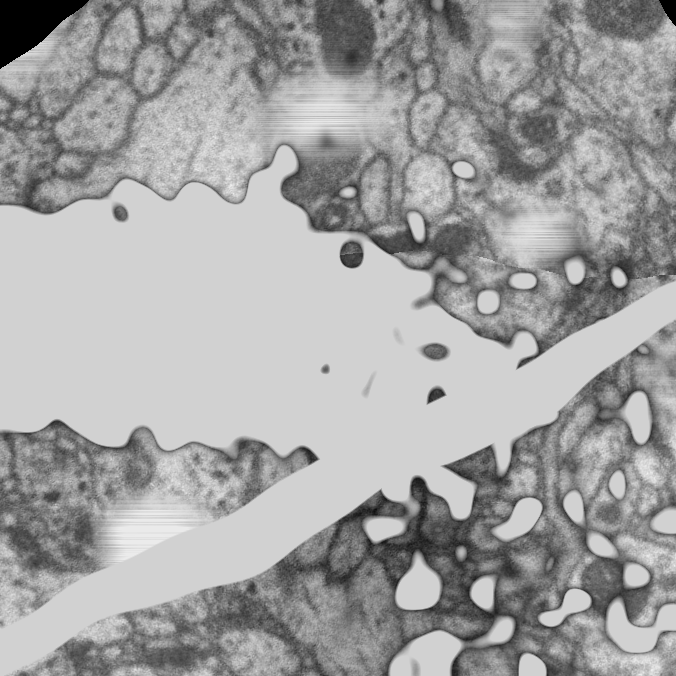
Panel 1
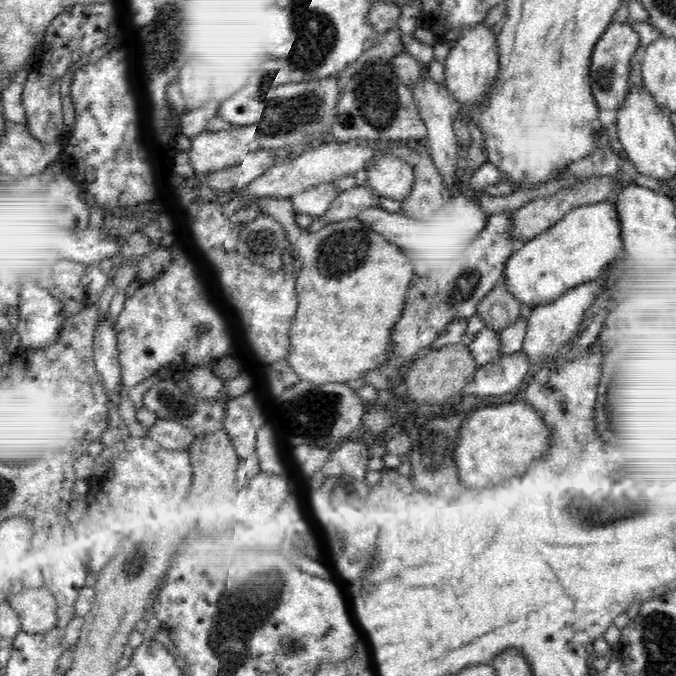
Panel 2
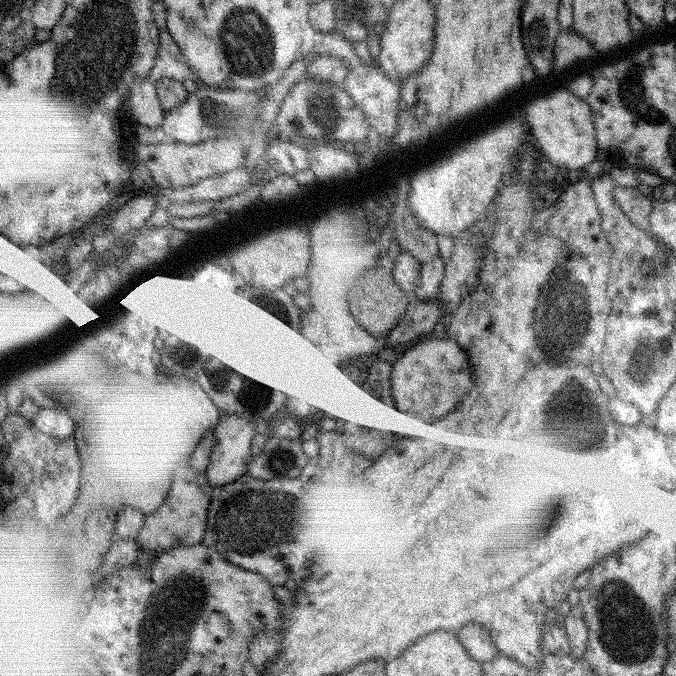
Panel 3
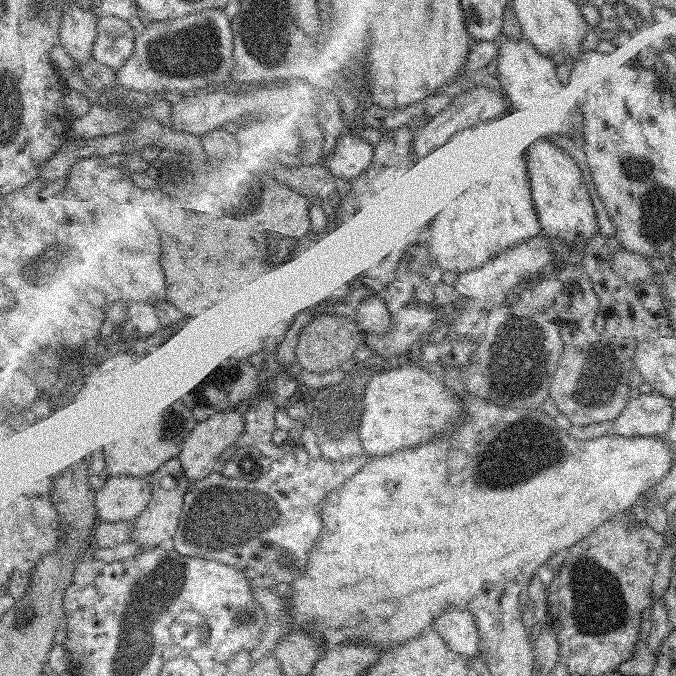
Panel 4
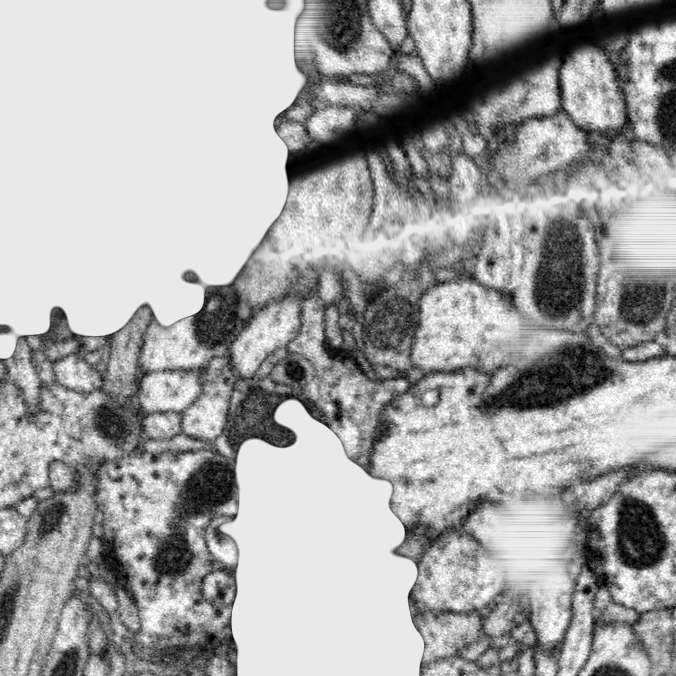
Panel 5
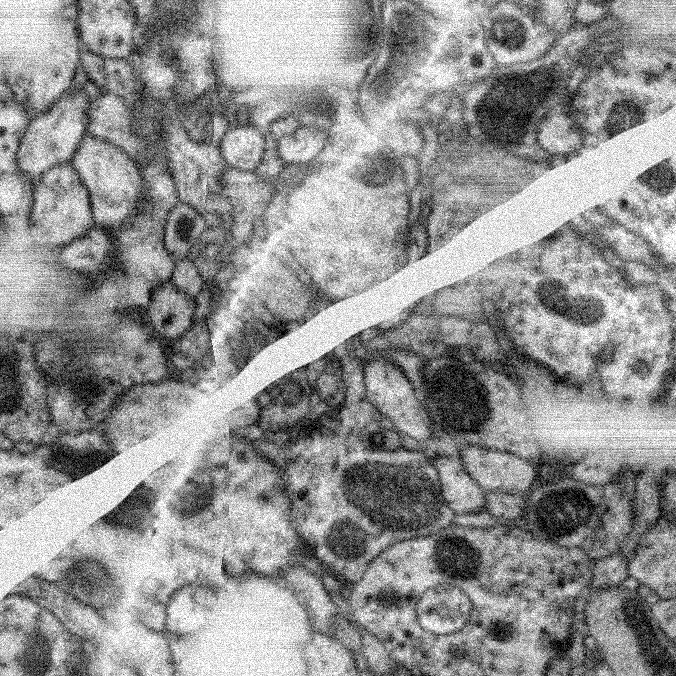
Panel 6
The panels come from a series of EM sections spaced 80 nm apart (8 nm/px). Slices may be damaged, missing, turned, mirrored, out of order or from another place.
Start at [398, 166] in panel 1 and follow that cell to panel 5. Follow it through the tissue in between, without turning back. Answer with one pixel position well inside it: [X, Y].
[205, 420]

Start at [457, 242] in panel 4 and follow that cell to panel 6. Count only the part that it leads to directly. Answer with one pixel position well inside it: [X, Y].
[115, 184]

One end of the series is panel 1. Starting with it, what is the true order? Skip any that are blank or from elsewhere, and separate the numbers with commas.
1, 3, 2, 4, 5, 6

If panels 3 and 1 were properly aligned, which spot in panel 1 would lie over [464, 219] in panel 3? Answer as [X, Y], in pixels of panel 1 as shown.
[248, 476]

